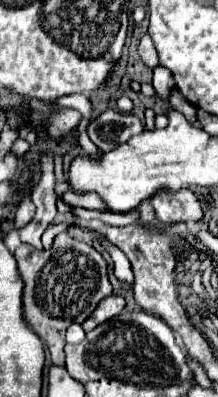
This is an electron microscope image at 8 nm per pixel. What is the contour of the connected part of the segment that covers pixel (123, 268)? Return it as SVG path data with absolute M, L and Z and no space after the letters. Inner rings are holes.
M98 236L98 238L100 238L100 242L102 242L102 246L108 250L108 254L112 256L116 278L132 286L134 283L134 276L132 270L130 270L130 262L126 260L126 254L124 254L120 248L116 248L114 244L110 244L110 242L106 240L106 236Z

